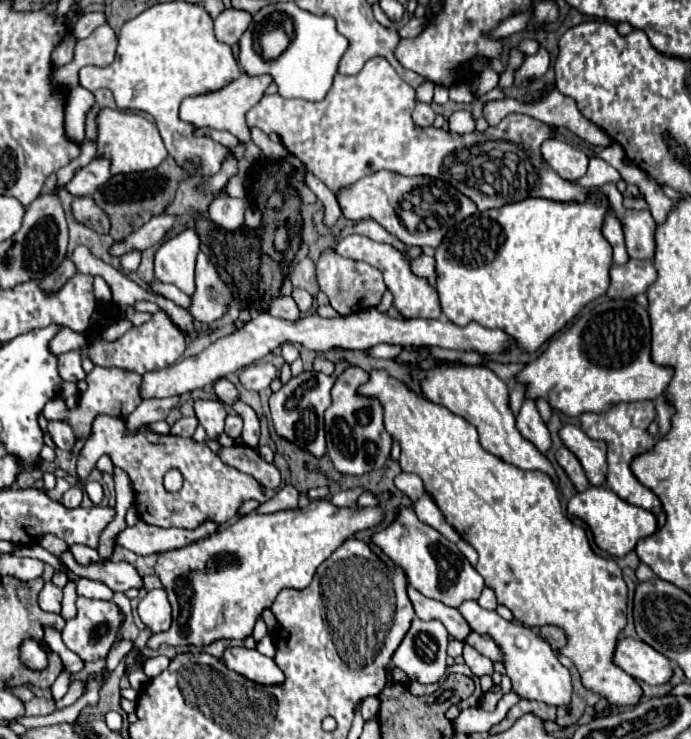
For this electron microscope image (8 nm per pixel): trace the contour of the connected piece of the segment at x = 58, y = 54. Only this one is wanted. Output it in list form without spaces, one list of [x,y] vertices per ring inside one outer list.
[[[67,36],[67,38],[55,48],[55,52],[53,52],[53,66],[55,66],[55,68],[59,68],[59,66],[63,66],[63,64],[67,64],[67,62],[73,60],[73,46],[75,46],[75,38],[73,38],[73,36]]]

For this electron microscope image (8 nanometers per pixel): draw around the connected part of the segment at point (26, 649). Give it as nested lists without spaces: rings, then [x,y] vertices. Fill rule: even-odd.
[[[29,639],[22,643],[20,647],[21,664],[25,664],[29,670],[45,670],[49,666],[47,654],[40,648],[36,641]]]

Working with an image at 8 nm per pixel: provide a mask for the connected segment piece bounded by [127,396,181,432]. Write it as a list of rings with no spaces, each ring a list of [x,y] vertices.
[[[171,396],[171,398],[149,398],[143,400],[127,418],[127,428],[133,432],[145,424],[165,420],[169,412],[179,404],[181,396]]]

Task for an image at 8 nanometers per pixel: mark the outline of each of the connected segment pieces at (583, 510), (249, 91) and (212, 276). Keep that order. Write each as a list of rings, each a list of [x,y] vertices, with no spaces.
[[[589,486],[585,492],[575,494],[569,500],[567,510],[569,510],[569,514],[581,518],[589,526],[593,540],[601,550],[605,550],[617,558],[631,552],[641,538],[647,538],[657,532],[657,516],[651,510],[633,506],[603,486]]]
[[[245,72],[233,80],[229,86],[221,88],[221,90],[215,90],[215,92],[207,92],[203,96],[195,96],[195,98],[185,98],[183,104],[181,104],[181,120],[185,122],[191,122],[195,124],[197,128],[203,128],[203,126],[209,126],[209,128],[215,128],[215,130],[229,130],[233,136],[237,136],[239,144],[235,148],[235,154],[241,156],[245,154],[245,148],[249,144],[249,128],[245,124],[245,114],[249,108],[253,108],[265,94],[267,86],[273,82],[271,76],[247,76]]]
[[[199,252],[197,256],[197,270],[195,270],[195,284],[197,290],[191,296],[191,314],[201,322],[213,322],[227,312],[231,302],[231,292],[225,282],[219,278],[211,260]]]

